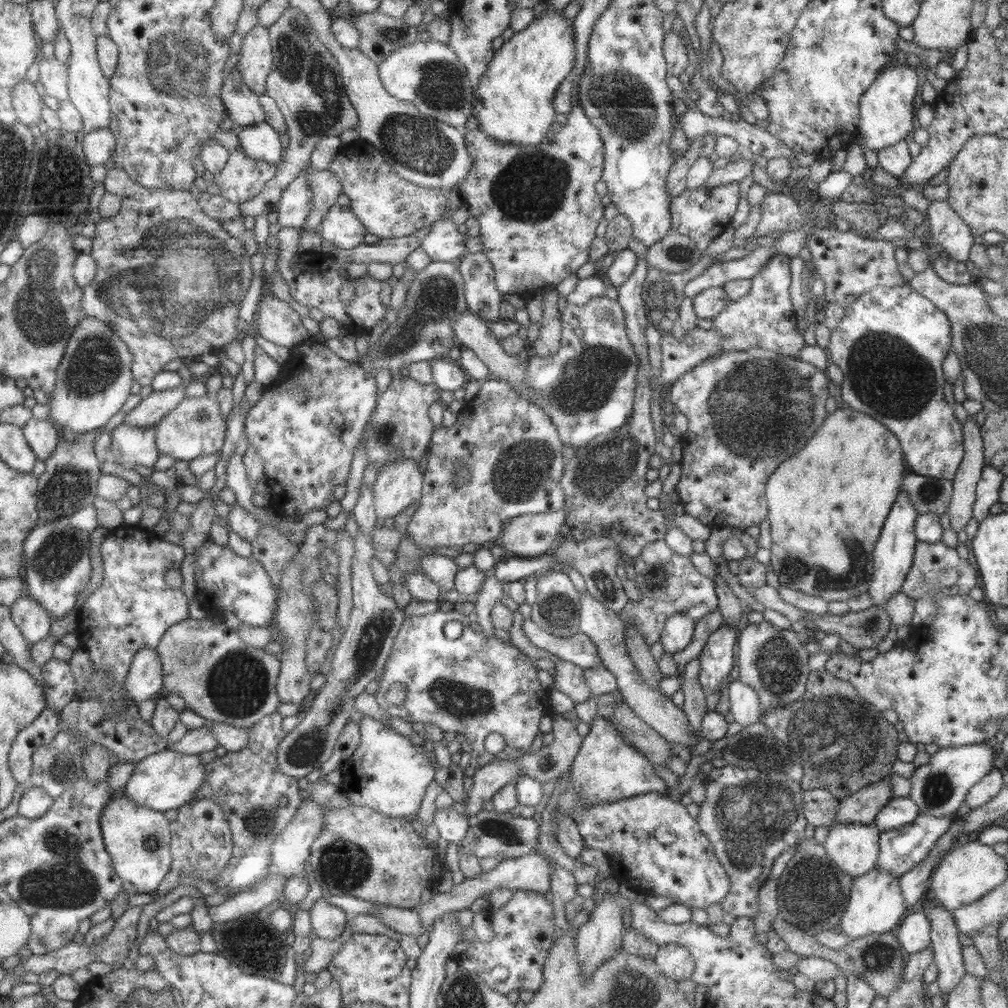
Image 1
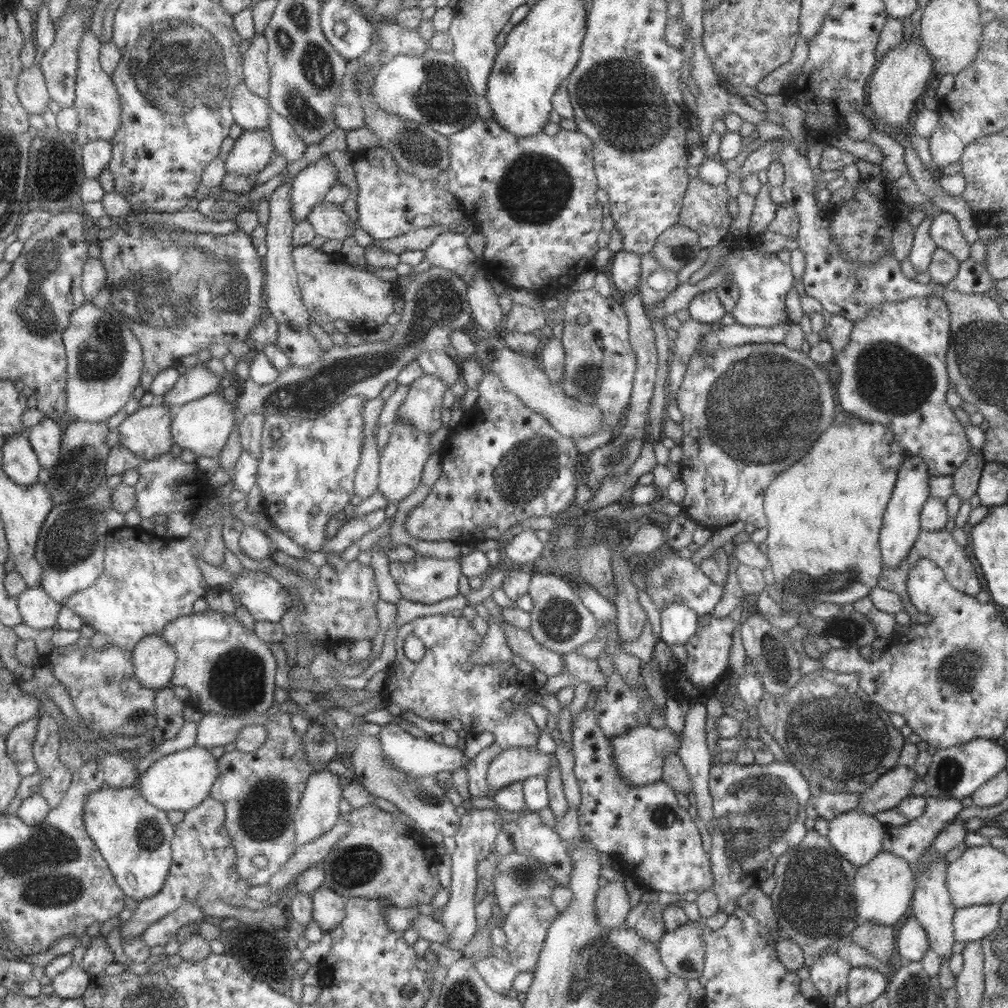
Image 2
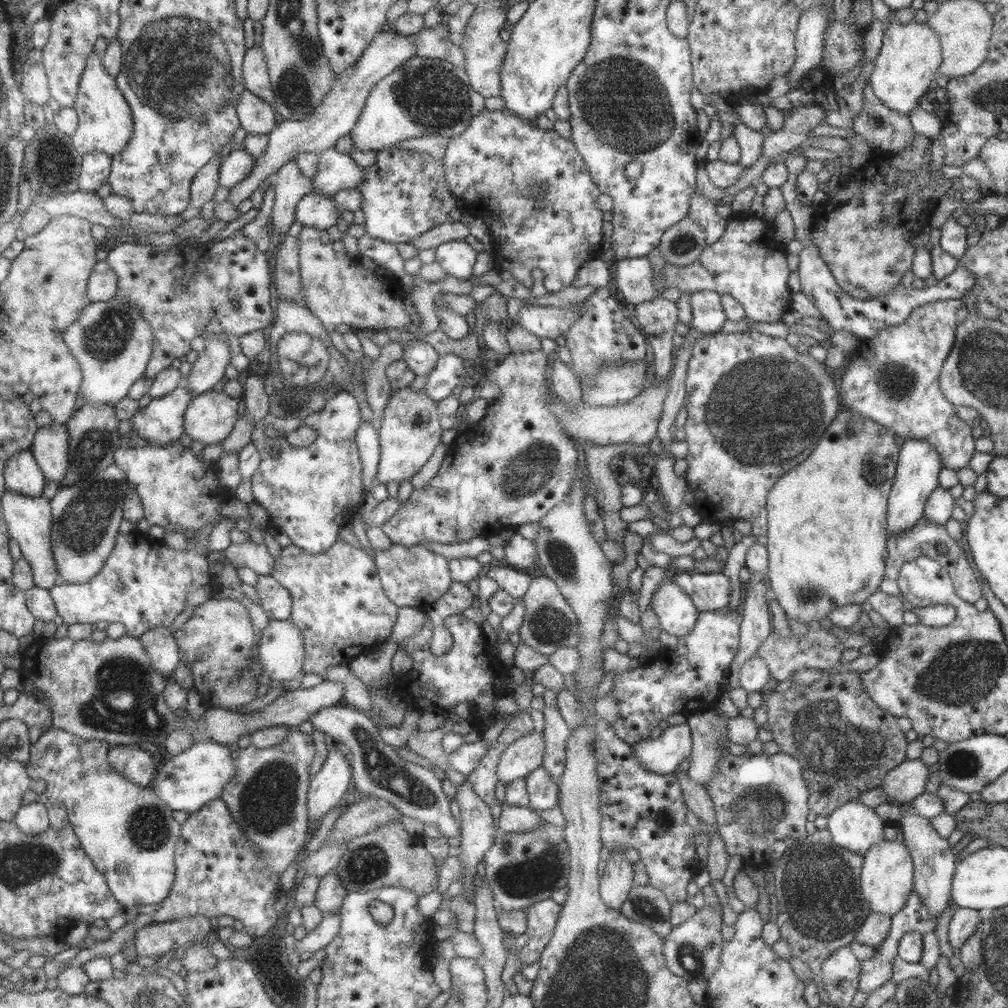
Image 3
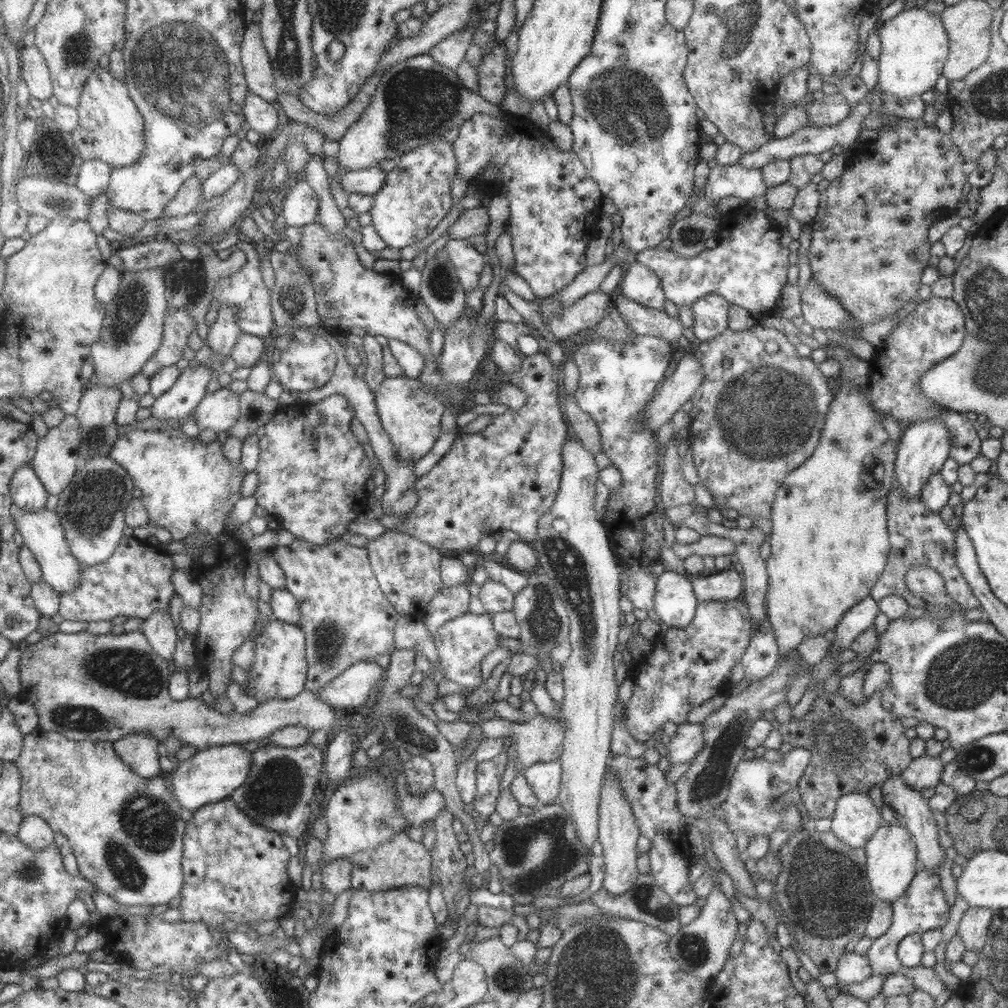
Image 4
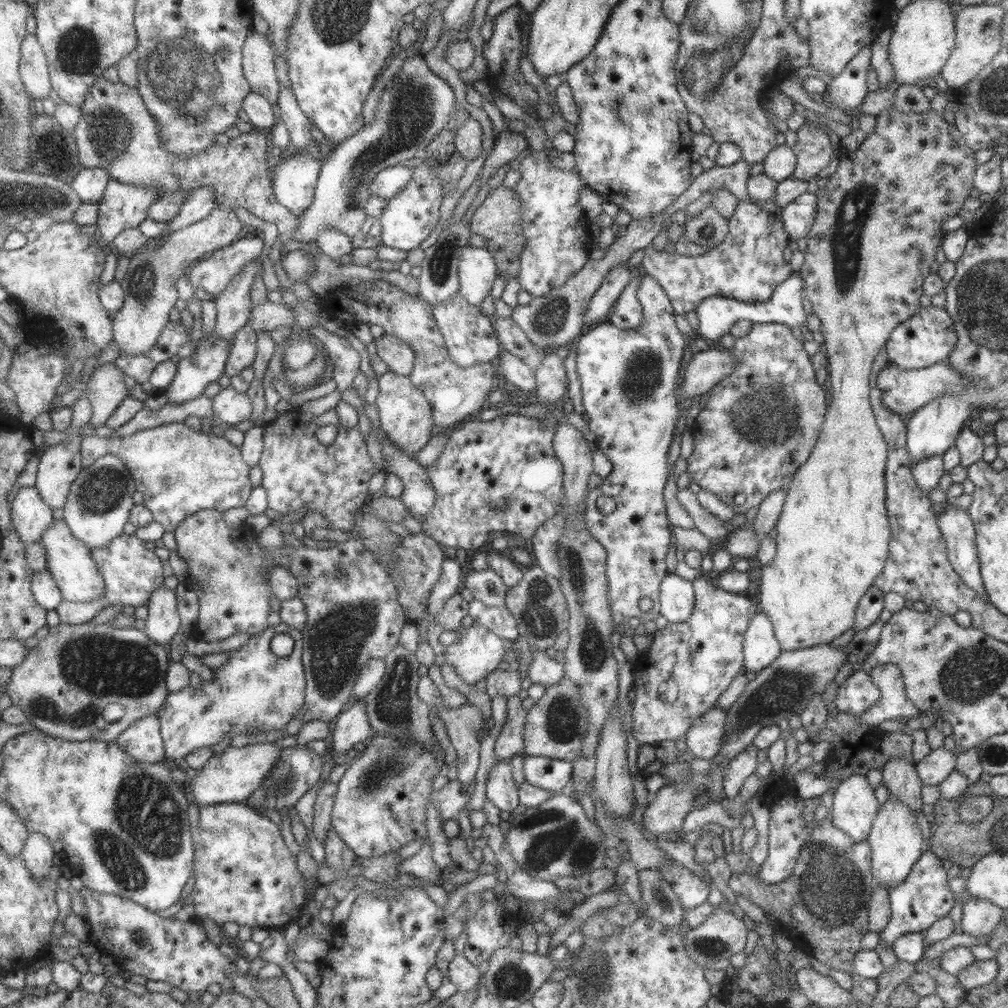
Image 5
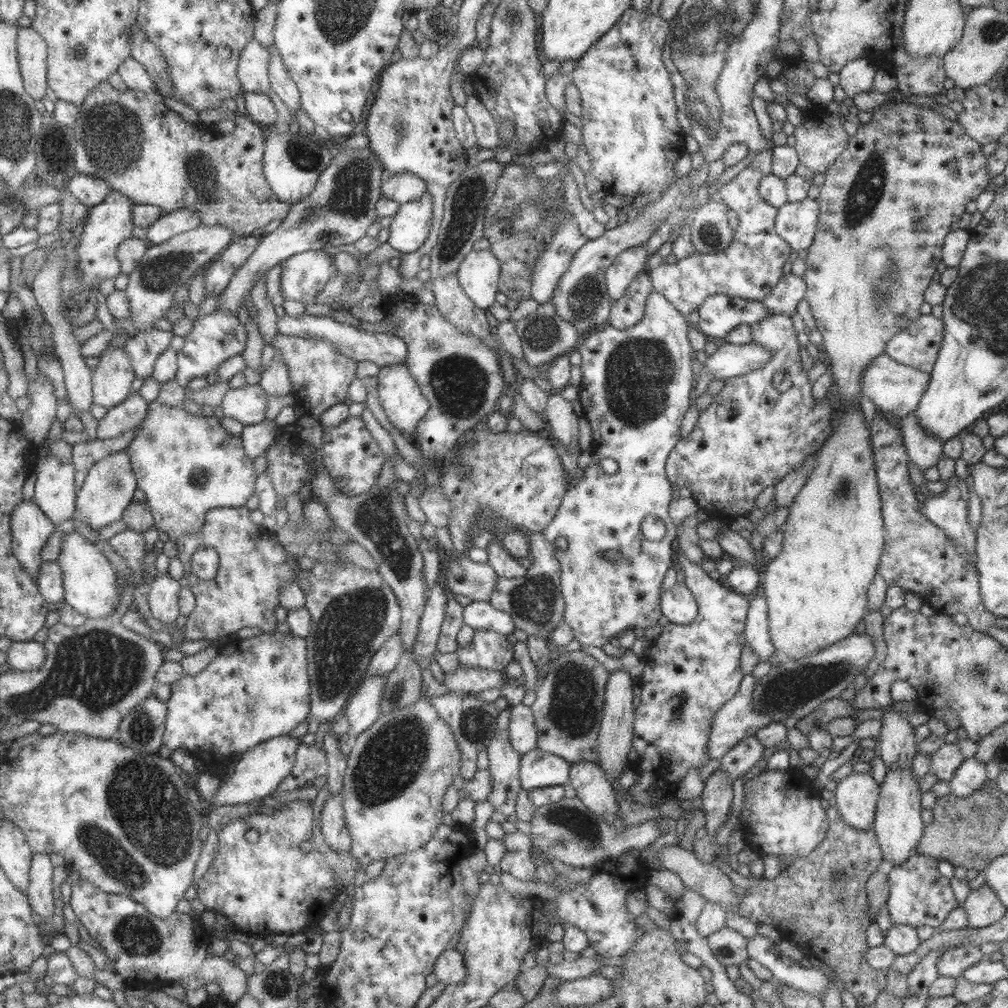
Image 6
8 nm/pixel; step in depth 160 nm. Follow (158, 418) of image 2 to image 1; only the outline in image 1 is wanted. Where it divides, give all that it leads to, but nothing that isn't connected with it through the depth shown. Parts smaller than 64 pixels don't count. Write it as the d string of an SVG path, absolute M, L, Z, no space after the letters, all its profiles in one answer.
M121 424L111 432L111 459L133 468L135 464L152 467L162 452L158 447L158 428Z

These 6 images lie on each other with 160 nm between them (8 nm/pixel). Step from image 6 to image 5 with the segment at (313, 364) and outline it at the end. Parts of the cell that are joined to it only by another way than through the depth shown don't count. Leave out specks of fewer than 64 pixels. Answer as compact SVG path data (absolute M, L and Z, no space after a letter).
M319 325L309 327L305 332L323 345L328 363L331 365L331 379L337 385L337 392L341 393L352 387L352 382L359 372L360 356L349 342L336 334L330 334Z

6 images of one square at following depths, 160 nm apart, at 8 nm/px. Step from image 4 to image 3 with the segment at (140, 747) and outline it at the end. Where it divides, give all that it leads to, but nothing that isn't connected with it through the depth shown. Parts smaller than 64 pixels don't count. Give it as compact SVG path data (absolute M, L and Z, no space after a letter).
M112 745L110 763L127 778L143 786L151 786L157 776L160 762L151 752L138 745Z

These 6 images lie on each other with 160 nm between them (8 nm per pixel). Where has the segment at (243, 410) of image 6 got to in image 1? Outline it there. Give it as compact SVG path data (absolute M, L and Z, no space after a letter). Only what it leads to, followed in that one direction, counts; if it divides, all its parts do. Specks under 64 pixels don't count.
M216 397L187 398L158 425L158 447L162 454L189 462L198 456L220 454L226 443L228 422Z

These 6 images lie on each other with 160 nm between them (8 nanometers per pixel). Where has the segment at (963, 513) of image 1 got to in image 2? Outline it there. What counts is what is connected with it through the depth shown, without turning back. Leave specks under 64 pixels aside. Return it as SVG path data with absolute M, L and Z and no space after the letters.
M972 448L968 457L960 464L952 475L954 494L961 502L969 499L976 492L978 481L985 464L979 448Z

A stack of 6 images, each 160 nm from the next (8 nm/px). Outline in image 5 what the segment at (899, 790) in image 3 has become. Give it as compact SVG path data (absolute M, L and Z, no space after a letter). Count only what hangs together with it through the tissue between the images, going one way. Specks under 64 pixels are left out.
M944 747L931 749L914 767L923 785L938 785L955 769L956 755Z

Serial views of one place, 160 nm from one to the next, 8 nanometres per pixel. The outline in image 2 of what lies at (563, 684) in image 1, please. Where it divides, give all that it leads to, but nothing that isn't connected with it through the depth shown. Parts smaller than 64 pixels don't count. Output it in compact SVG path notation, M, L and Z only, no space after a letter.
M500 618L500 622L504 623L501 630L505 633L507 644L513 654L531 664L534 669L543 672L547 677L565 673L561 654L537 644L528 631L507 625L503 618Z

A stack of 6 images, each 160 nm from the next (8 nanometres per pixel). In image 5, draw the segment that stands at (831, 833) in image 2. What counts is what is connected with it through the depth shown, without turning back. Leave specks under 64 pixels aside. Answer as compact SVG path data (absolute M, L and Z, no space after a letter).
M854 774L840 780L833 792L829 817L833 826L853 842L866 841L880 804L864 776Z

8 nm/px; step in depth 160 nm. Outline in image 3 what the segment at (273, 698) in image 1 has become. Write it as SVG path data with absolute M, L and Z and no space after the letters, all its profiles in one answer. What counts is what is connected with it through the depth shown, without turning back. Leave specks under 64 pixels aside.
M211 597L200 607L193 610L192 617L175 633L182 653L181 661L190 668L193 676L193 686L199 695L205 696L205 702L211 702L215 707L227 707L233 710L236 706L249 704L257 696L257 676L262 674L258 665L257 651L254 653L256 628L251 622L249 610L241 600Z

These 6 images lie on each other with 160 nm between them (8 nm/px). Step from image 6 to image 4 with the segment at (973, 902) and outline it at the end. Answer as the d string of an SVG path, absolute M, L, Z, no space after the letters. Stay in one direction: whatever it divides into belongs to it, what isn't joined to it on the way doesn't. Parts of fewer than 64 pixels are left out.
M969 907L958 922L956 935L963 941L967 951L982 950L989 939L990 920L994 911L987 908Z

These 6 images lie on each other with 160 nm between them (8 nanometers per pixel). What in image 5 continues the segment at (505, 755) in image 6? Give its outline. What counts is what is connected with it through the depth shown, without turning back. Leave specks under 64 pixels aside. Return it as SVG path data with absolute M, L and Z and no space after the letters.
M496 759L485 783L486 800L499 812L511 814L518 804L518 786L511 777L509 760Z

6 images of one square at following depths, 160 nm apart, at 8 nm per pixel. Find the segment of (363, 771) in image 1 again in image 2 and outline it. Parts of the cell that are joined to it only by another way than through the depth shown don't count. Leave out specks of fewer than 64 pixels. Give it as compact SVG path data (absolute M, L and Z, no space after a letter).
M393 722L383 725L376 737L379 739L384 757L401 773L411 778L423 775L435 776L437 772L443 772L443 770L452 772L455 768L464 766L467 761L461 745L446 746L441 742L435 742L431 738L413 737Z

